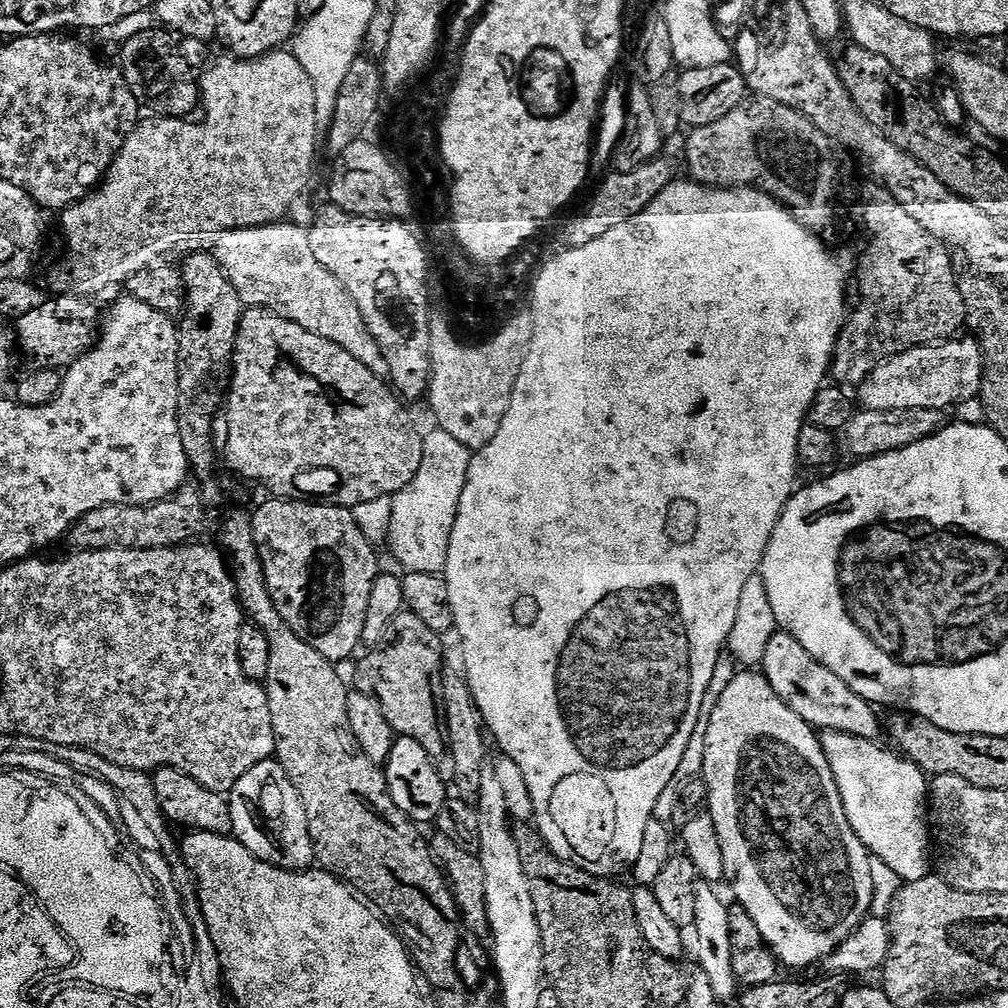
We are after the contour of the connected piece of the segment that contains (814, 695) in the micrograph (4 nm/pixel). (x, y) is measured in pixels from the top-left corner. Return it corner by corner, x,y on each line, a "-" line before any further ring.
780,630
770,638
762,663
762,674
772,689
794,714
798,714
813,729
855,736
858,740
879,741
882,720
875,716
873,705
854,694
824,664
820,664
789,632

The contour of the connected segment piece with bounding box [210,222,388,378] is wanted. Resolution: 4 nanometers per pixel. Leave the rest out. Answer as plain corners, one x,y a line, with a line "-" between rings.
288,223
263,224
257,228
235,228
229,232
221,232
213,239
216,241
210,245
212,257
222,266
234,290
238,290
241,305
277,312
282,318
302,326
310,334
318,334
342,346
346,354
358,358
358,362
362,362
362,366
366,366
366,370
370,370
375,376
387,377
388,363
362,318
362,310
358,310
354,298
345,290
342,282
338,282
338,278
334,278
334,274
330,274
330,270
326,270
326,266
322,266
318,258
314,258
314,250
310,250
308,228
299,228
296,224

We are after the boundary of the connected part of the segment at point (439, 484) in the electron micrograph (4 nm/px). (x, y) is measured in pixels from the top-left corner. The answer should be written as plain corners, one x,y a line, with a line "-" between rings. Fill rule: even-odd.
433,430
423,437
422,466
418,474
392,497
388,544
405,573
443,573
450,546
450,534
458,514
458,502
466,486
473,449
462,446
454,434

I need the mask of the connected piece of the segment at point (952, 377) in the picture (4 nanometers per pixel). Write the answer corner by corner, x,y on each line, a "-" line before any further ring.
953,338
935,346
915,348
884,361
859,385
861,405
878,412
905,412
911,408
945,410
963,400
975,401
980,395
984,359
980,357
980,345
975,339
967,339

